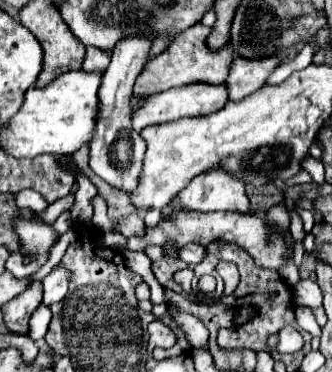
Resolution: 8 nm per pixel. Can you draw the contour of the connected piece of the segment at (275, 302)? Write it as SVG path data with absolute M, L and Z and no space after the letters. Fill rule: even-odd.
M214 243L214 245L208 245L206 247L208 255L202 263L194 265L192 269L196 271L196 277L202 277L204 273L210 273L210 265L216 265L218 261L234 261L238 265L238 271L242 275L242 281L238 285L238 289L234 291L234 299L236 301L244 301L246 305L252 305L256 307L256 317L252 319L249 324L246 324L237 329L221 329L218 332L218 347L224 349L224 351L234 351L234 349L252 349L256 353L260 351L268 351L268 345L266 345L266 339L280 331L284 325L292 325L292 327L298 327L296 325L296 317L294 317L294 303L292 303L292 293L282 293L278 289L284 287L280 275L276 271L270 271L270 269L260 269L258 265L254 265L254 259L244 251L240 249L238 245L232 245L232 243Z

